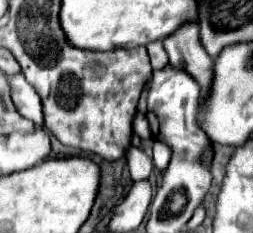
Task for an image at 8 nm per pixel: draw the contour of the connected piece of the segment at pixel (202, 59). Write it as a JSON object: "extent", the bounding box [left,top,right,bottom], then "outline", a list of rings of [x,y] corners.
{"extent":[162,23,212,97],"outline":[[[184,23],[180,31],[168,35],[162,41],[164,49],[174,67],[182,67],[200,83],[200,97],[206,95],[208,85],[212,83],[212,59],[206,55],[198,37],[198,23]]]}

